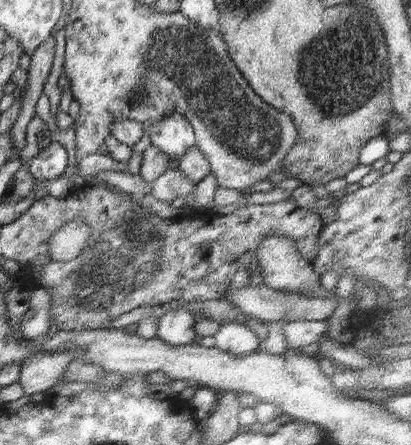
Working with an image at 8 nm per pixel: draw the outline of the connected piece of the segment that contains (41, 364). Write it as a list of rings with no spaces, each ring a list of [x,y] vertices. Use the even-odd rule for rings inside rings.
[[[71,351],[57,353],[31,353],[21,364],[18,384],[23,388],[24,395],[45,393],[46,390],[59,391],[67,365],[74,360]]]

